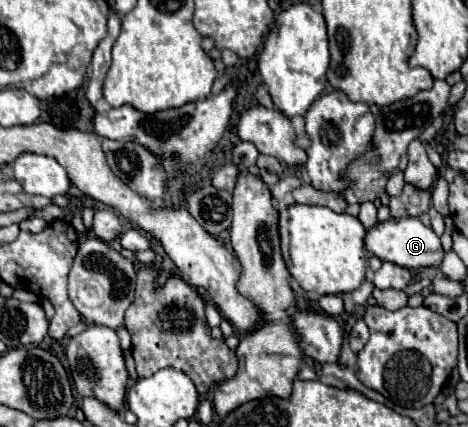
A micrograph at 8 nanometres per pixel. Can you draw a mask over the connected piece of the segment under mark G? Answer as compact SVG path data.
M390 217L382 223L376 223L374 227L366 229L364 247L370 255L376 255L382 261L390 261L390 263L396 263L406 269L440 265L442 257L444 257L440 237L430 227L426 227L418 217L402 217L402 219Z

